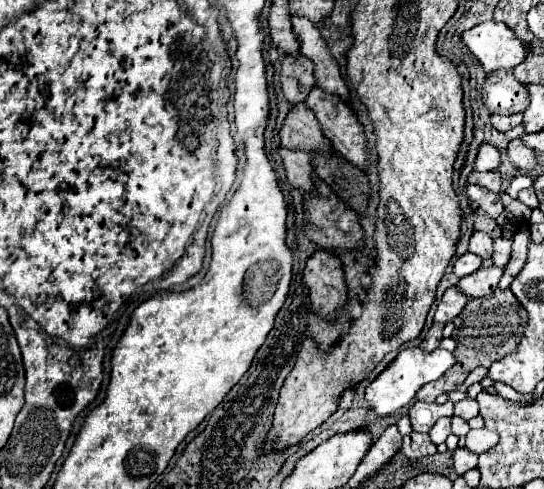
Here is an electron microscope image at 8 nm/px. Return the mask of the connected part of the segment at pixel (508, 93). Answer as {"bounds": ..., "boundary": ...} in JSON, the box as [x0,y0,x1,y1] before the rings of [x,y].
{"bounds":[482,69,528,115],"boundary":[[[498,69],[488,75],[482,99],[492,113],[512,115],[528,107],[528,89],[512,75],[512,71]]]}

